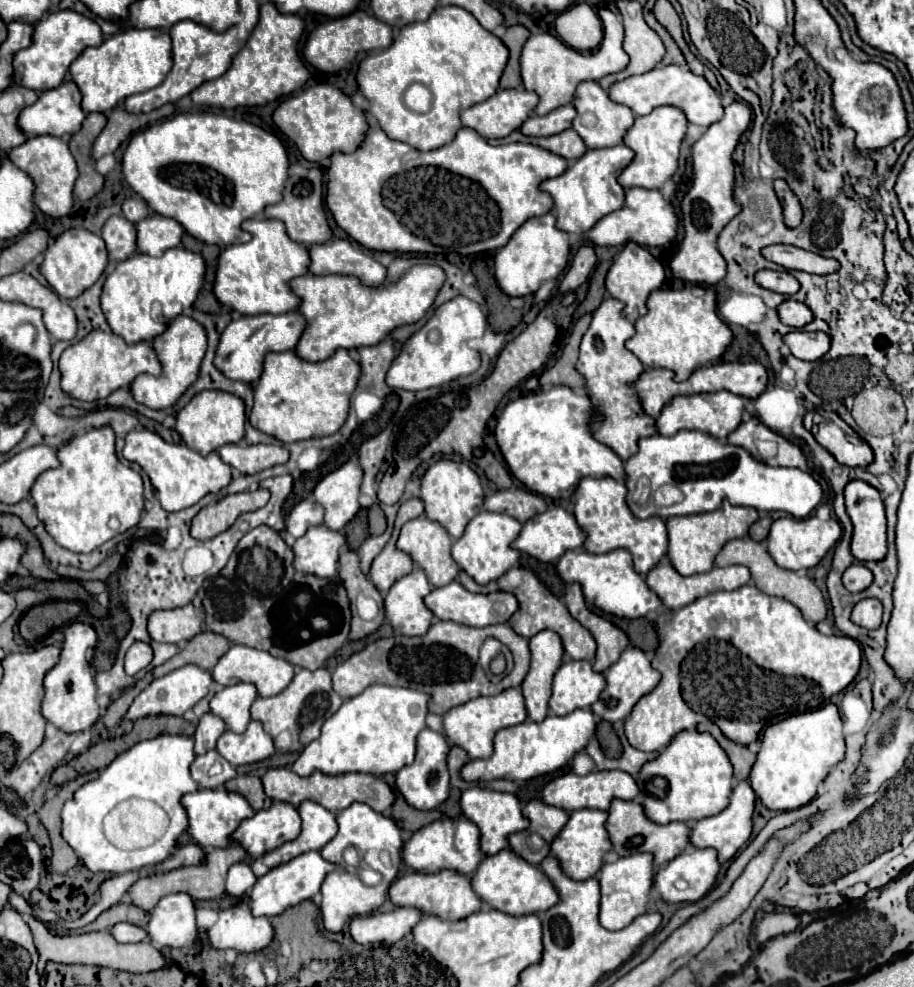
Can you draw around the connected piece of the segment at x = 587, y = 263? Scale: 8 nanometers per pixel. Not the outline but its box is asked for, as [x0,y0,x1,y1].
[560,246,596,290]

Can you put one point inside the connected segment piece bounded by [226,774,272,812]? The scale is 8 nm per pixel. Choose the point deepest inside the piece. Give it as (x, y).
(250, 787)

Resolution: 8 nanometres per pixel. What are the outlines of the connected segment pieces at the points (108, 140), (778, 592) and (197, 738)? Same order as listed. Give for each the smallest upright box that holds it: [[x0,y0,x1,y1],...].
[[92,104,176,160],[714,536,826,624],[194,714,226,754]]

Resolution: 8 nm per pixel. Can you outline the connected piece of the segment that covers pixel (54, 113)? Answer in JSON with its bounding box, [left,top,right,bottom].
[18,80,86,136]

